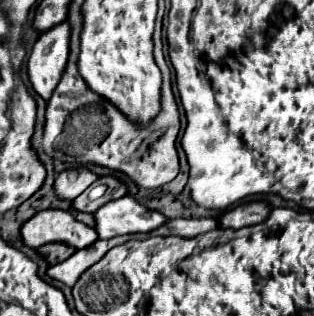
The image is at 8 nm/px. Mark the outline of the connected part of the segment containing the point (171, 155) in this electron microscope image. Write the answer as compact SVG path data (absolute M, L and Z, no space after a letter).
M154 39L154 57L162 71L162 109L148 127L132 125L116 107L92 93L78 75L76 61L68 61L64 75L46 105L46 121L42 135L42 151L54 161L66 165L100 165L126 173L138 187L156 189L170 183L178 175L176 137L180 131L180 115L170 89L170 69L162 55L162 41Z

